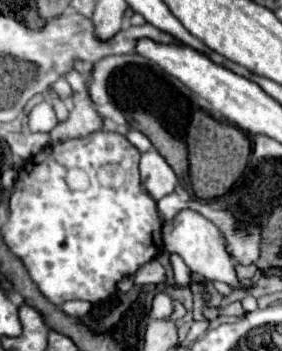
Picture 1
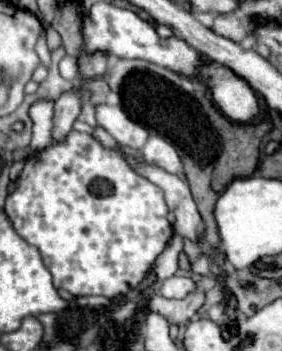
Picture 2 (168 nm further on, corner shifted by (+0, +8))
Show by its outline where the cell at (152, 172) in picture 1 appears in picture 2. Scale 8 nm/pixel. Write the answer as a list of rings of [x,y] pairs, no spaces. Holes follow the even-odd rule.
[[[159,134],[151,136],[141,152],[147,164],[157,164],[159,168],[165,168],[167,172],[173,172],[173,174],[181,172],[181,160],[177,150]]]

